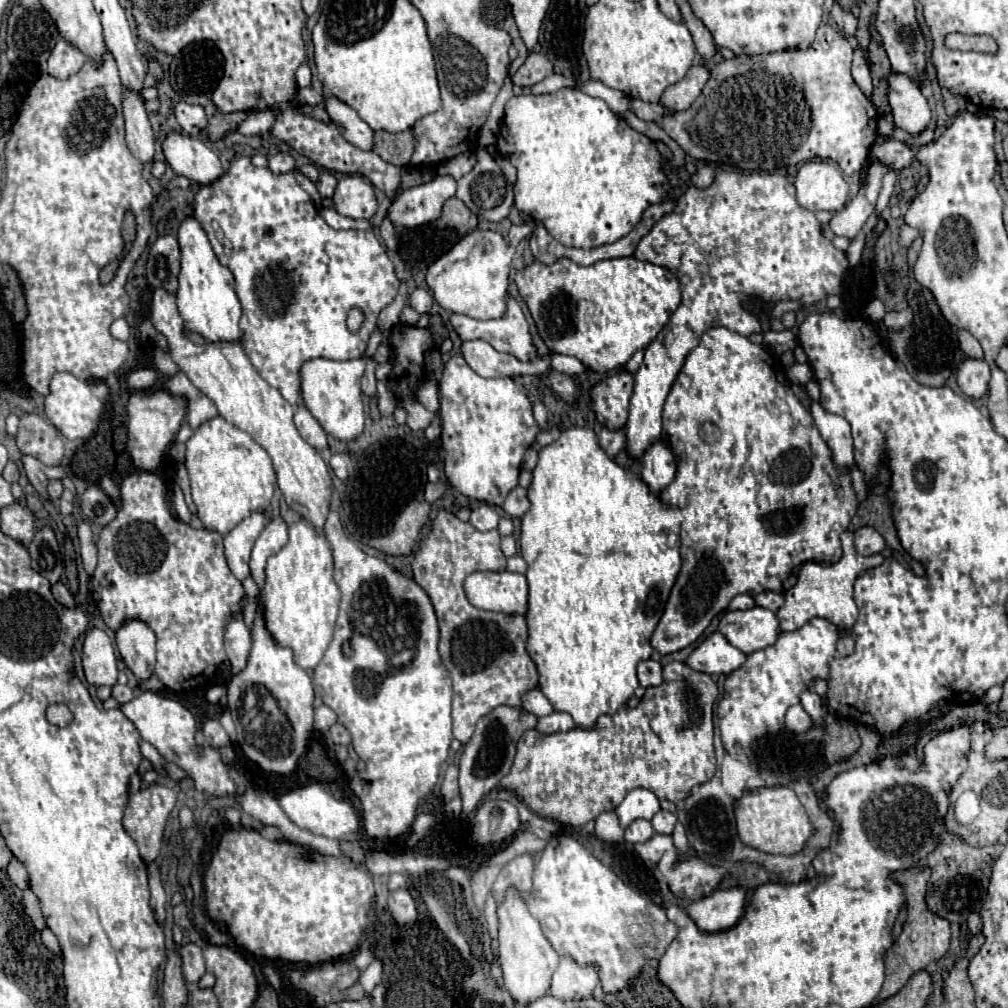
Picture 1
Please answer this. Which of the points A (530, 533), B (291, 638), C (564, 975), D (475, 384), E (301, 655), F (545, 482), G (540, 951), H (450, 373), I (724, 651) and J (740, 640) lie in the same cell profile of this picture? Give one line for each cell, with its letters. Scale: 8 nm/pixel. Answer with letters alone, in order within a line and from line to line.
A F
B E
C
D H
G
I
J

